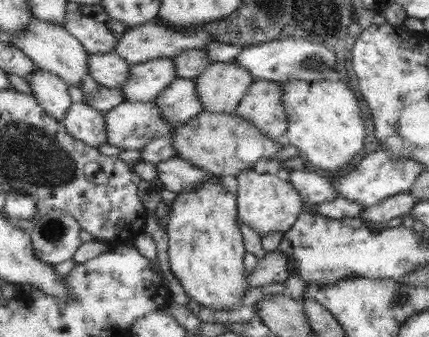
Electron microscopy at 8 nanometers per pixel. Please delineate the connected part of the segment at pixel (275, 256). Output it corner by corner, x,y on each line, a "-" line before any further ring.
275,249
268,251
252,272
247,272
247,283
249,283
249,288
275,282
283,283
290,274
289,255
285,251

